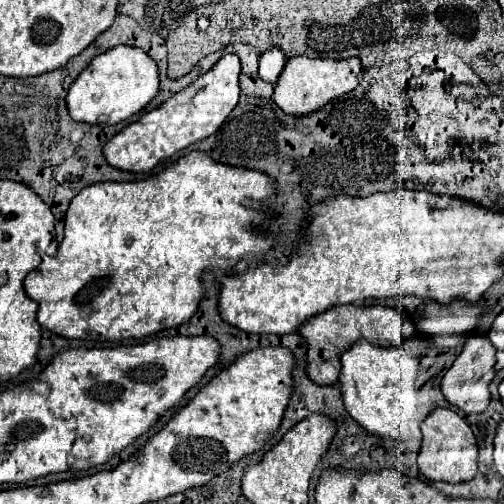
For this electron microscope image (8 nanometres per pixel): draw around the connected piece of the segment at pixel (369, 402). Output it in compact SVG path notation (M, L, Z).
M365 340L357 342L341 356L341 394L345 402L345 410L355 418L355 422L365 428L371 436L383 440L405 440L409 438L411 422L417 414L417 366L407 356L403 348L379 348Z

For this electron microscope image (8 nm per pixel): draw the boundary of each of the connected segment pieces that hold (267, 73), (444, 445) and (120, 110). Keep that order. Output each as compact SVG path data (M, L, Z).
M269 48L267 52L261 54L261 60L259 60L259 76L265 80L265 82L271 82L275 84L281 70L285 66L285 54L281 48Z
M447 408L433 410L421 424L423 446L417 458L419 474L427 482L445 482L445 484L463 484L471 482L479 470L479 446L469 424Z
M117 46L95 56L71 84L67 96L69 116L87 124L119 124L143 110L159 94L159 68L147 52L133 46Z

